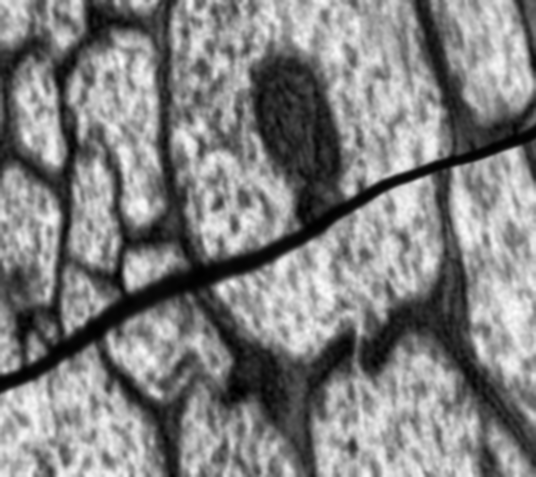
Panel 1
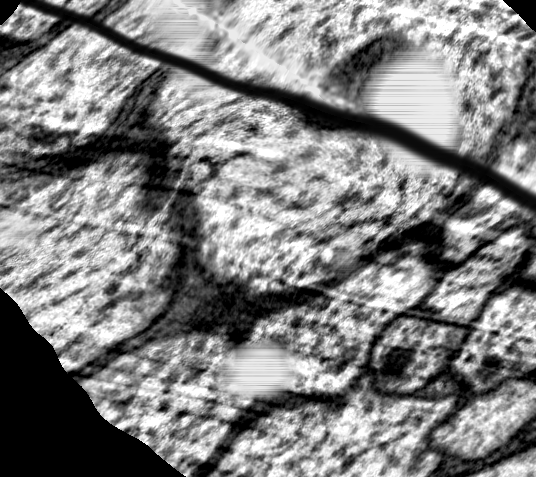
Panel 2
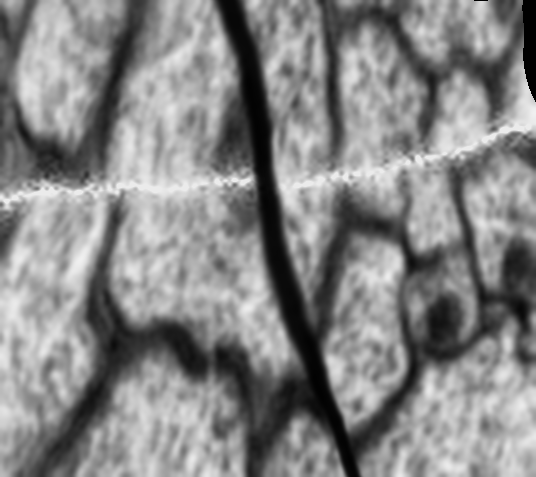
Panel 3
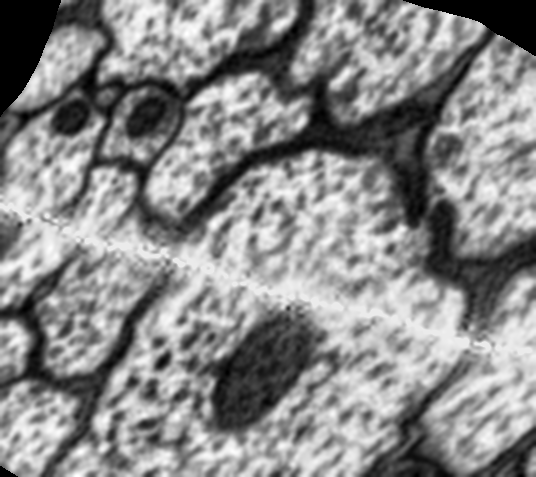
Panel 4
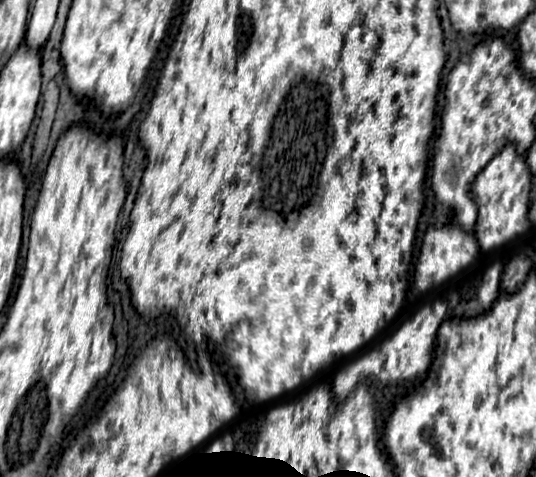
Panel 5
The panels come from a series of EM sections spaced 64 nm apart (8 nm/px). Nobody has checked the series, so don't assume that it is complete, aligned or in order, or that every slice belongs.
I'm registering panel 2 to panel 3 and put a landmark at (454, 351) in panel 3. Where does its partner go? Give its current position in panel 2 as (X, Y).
(387, 399)

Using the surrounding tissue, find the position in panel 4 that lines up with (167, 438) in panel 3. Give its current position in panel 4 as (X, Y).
(506, 170)

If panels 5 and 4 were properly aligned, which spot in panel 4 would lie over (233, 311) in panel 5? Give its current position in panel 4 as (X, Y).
(374, 228)

